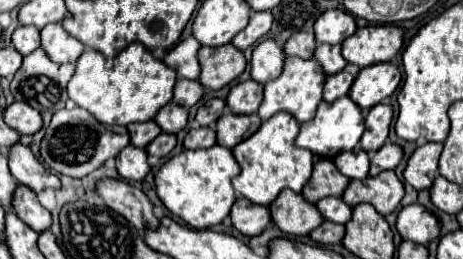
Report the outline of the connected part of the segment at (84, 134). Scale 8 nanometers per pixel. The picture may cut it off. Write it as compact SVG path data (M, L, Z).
M74 107L74 109L60 109L52 115L52 121L40 141L40 155L44 163L58 175L68 175L80 179L106 163L106 159L116 157L126 145L130 143L128 131L122 127L118 133L112 127L104 127L100 121L92 119L88 111Z

